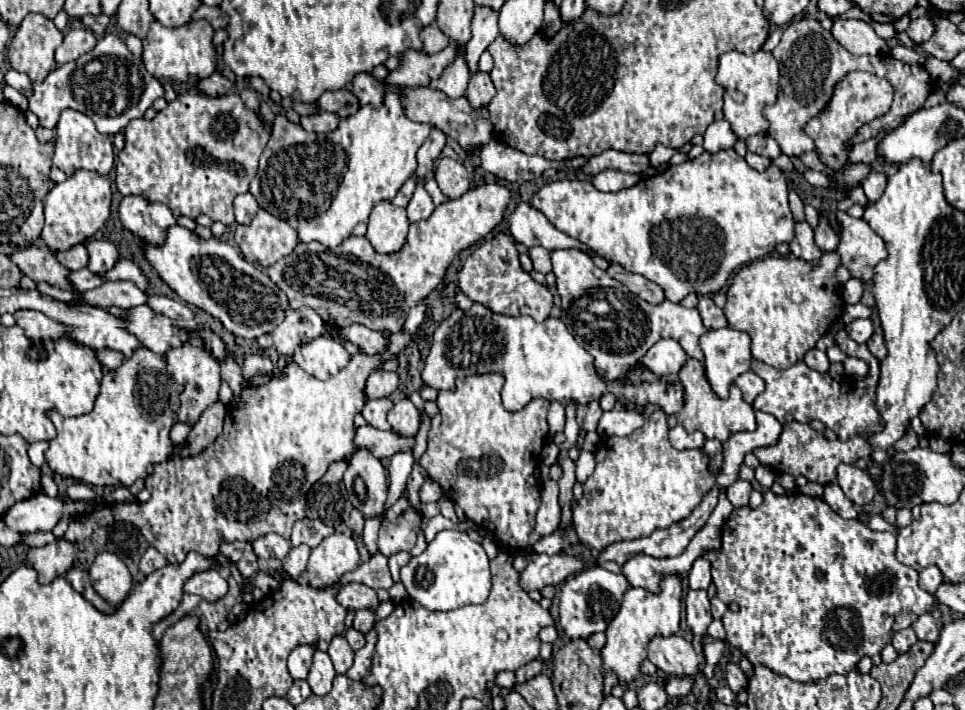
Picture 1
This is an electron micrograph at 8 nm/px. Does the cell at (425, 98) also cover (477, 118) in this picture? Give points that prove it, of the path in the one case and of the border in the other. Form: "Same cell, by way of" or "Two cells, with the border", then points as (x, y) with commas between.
Same cell, by way of (463, 116)

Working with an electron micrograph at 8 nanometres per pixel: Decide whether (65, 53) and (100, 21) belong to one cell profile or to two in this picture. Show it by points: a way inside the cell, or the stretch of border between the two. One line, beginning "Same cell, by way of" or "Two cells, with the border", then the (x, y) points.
Two cells, with the border (79, 24), (91, 29), (91, 31), (93, 31), (93, 33), (95, 33), (95, 35), (99, 39)

